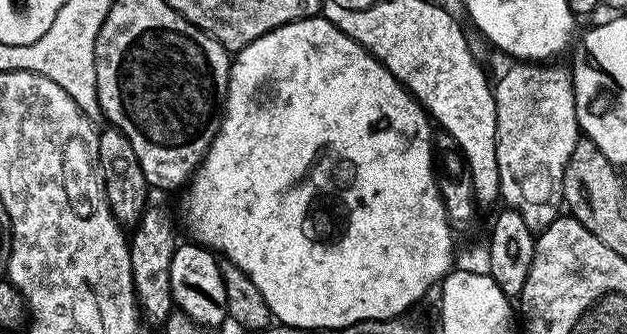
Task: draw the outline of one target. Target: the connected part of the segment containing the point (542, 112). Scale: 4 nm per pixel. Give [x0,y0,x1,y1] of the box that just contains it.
[493,61,580,232]

